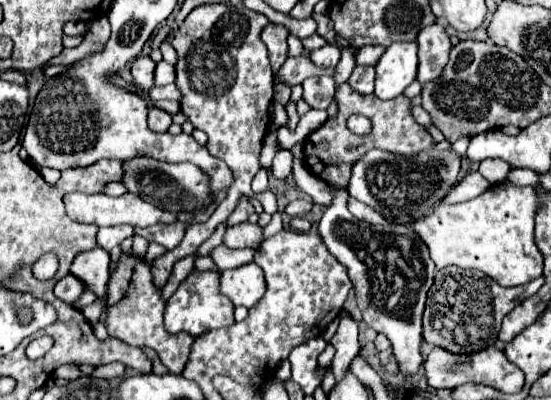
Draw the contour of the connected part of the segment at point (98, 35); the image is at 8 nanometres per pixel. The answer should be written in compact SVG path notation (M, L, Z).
M108 17L91 22L91 28L85 39L76 47L64 48L60 55L50 59L44 67L52 65L70 65L95 52L101 52L110 37L111 28Z

